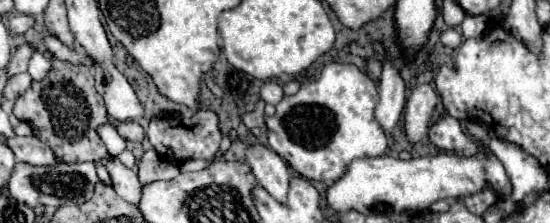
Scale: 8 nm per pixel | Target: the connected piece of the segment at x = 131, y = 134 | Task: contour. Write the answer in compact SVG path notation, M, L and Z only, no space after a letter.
M124 121L118 125L118 133L126 139L126 141L142 141L144 139L144 129L140 123L136 121Z

